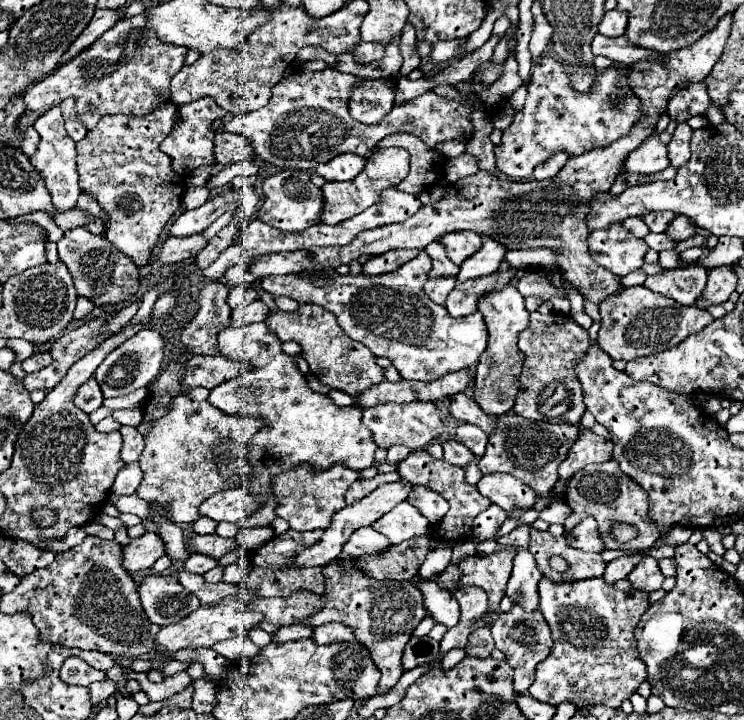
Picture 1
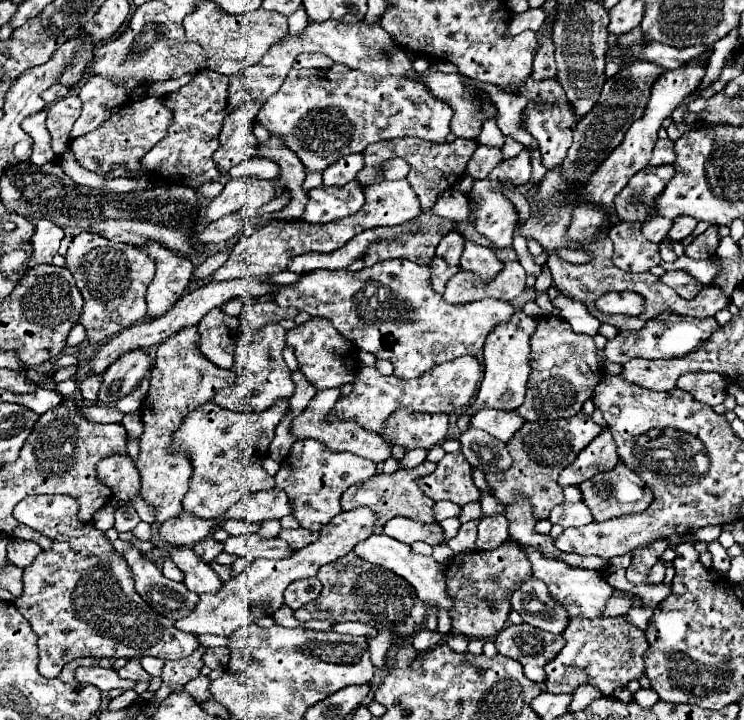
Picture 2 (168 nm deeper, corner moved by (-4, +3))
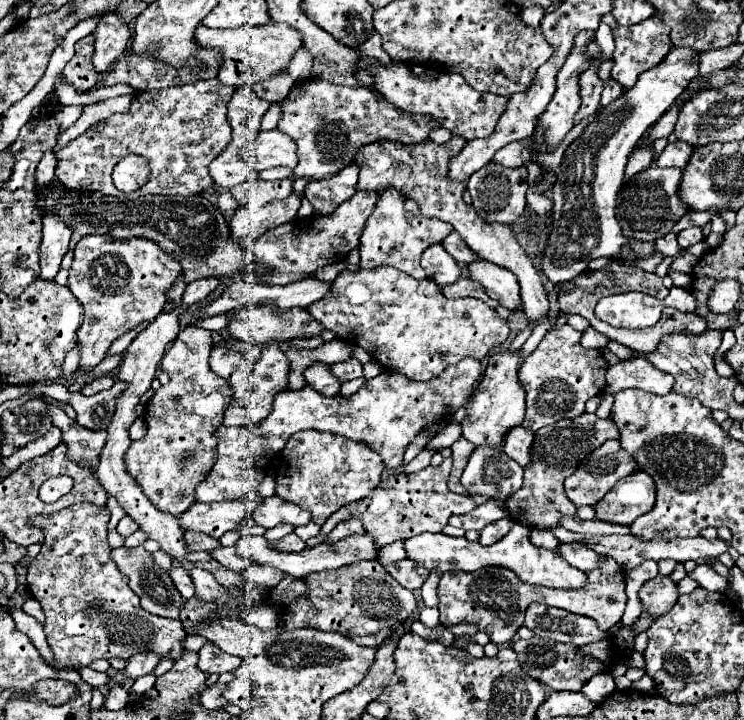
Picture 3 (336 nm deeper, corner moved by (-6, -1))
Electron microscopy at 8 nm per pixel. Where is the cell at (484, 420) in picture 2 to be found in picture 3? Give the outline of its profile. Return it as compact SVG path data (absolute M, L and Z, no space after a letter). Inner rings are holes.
M514 426L514 430L506 432L504 438L504 452L514 458L520 466L526 466L530 462L530 446L532 446L534 432L526 430L524 426Z

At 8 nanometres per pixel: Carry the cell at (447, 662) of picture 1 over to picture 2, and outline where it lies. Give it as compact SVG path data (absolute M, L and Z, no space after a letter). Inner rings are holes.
M450 632L446 636L446 644L454 650L454 652L466 652L466 646L468 646L468 636L464 634L458 634L458 632Z

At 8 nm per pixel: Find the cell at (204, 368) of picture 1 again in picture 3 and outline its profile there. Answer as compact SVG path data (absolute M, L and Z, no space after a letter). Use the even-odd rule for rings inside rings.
M186 326L178 334L160 362L160 370L170 376L170 382L160 386L146 404L146 436L132 442L126 452L126 468L142 486L144 494L158 510L174 516L180 516L194 504L194 488L206 478L206 472L210 472L214 464L214 430L222 424L224 410L234 396L228 382L210 370L210 350L212 332Z

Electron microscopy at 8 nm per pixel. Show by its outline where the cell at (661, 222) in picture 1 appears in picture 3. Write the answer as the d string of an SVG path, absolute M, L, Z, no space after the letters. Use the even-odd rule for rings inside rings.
M692 226L688 230L682 230L678 234L678 246L680 248L688 248L688 246L700 242L700 240L704 240L704 234L702 234L702 228L696 228L696 226Z

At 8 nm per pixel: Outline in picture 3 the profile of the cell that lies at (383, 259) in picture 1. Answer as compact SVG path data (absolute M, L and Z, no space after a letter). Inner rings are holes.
M386 190L380 194L380 200L376 204L376 210L370 214L362 238L360 238L360 268L376 268L382 264L394 266L402 272L406 272L412 278L426 278L426 272L420 266L422 252L432 246L440 244L454 228L448 222L436 220L436 218L424 218L416 206L414 200L404 198L396 190Z

